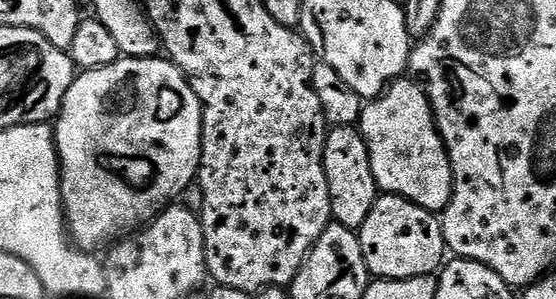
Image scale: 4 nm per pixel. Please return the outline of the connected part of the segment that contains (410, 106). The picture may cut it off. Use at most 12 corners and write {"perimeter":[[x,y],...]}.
{"perimeter":[[417,80],[362,106],[383,194],[441,214],[446,144]]}

